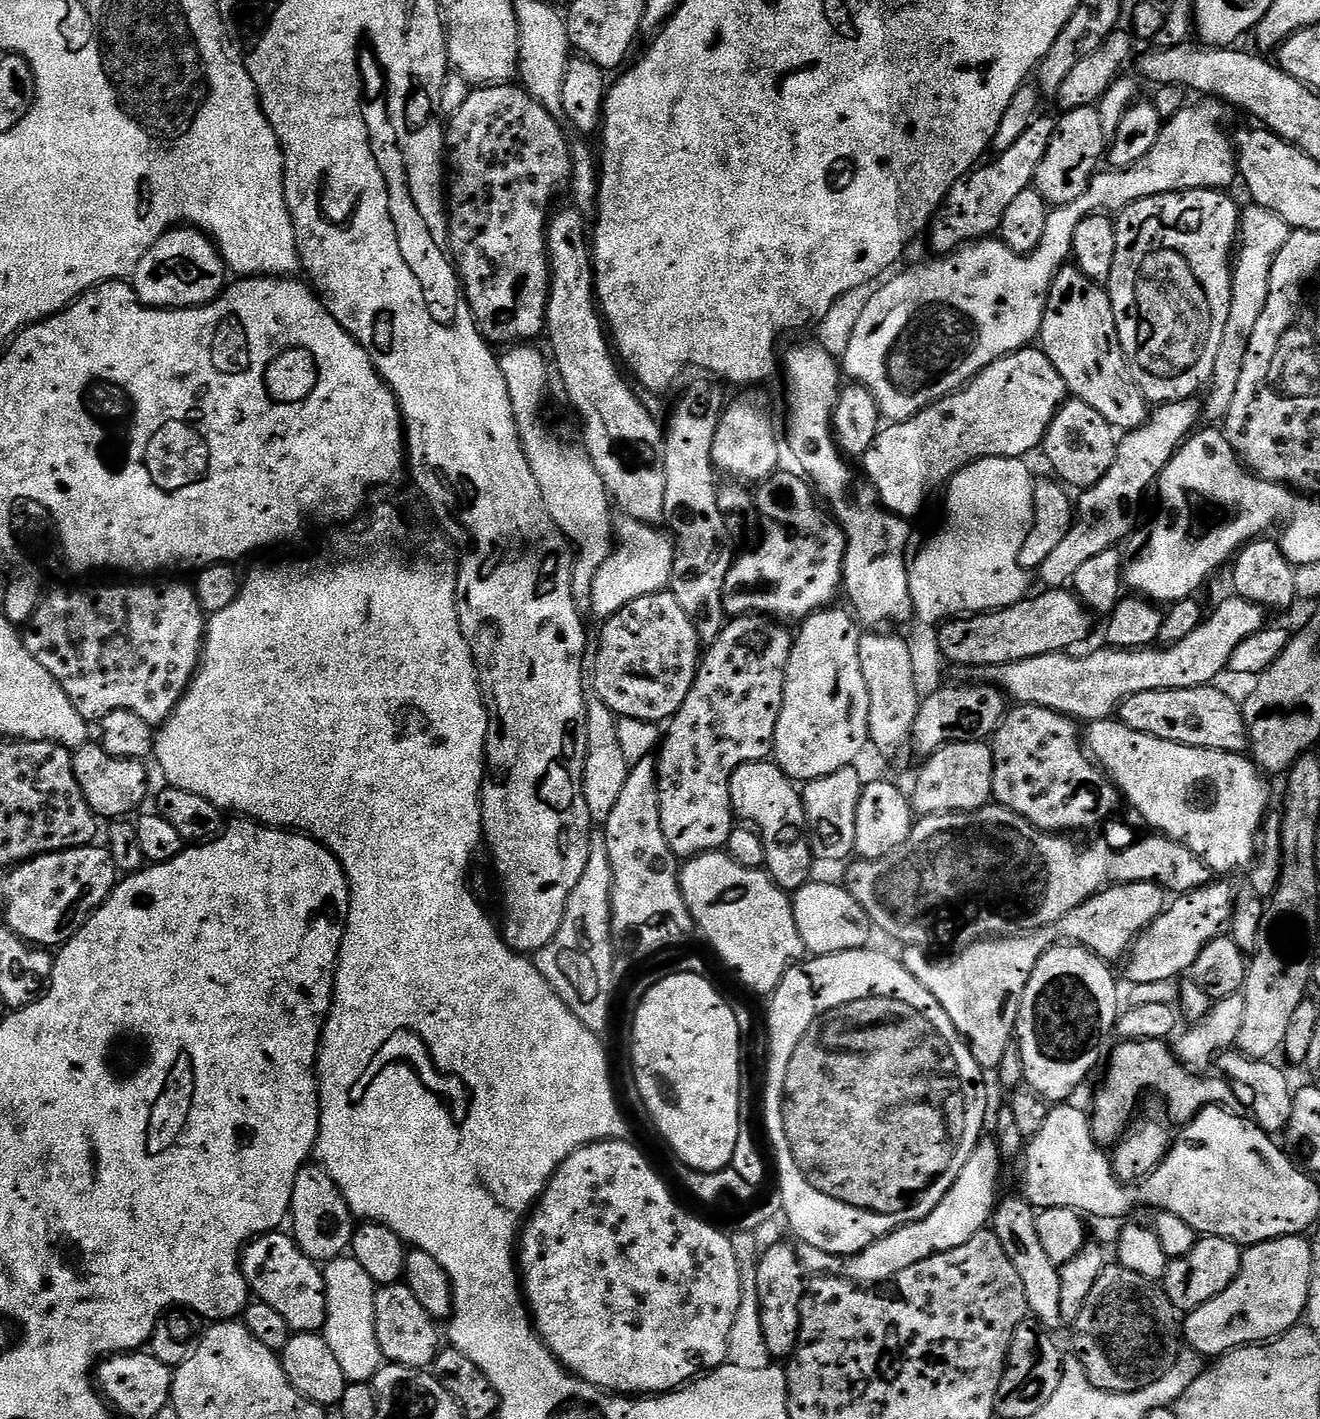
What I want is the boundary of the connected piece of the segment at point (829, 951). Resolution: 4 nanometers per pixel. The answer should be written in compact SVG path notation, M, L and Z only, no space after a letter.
M809 882L802 887L795 889L794 895L791 897L792 909L794 910L794 922L798 926L798 934L802 934L802 942L805 949L813 957L817 956L833 956L839 952L849 952L850 950L858 950L859 948L869 947L872 932L874 933L874 925L869 920L866 910L859 904L856 899L847 890L847 887L836 884L816 884L817 882Z

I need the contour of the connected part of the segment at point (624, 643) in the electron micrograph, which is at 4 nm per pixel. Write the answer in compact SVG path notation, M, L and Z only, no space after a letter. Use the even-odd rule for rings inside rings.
M671 590L634 598L621 612L603 621L598 651L597 688L617 717L667 722L686 702L702 659L694 622L678 606Z

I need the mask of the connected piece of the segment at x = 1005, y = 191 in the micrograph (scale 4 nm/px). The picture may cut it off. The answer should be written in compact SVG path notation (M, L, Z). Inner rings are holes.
M1048 116L1040 118L1033 119L1022 136L1008 150L994 158L997 160L989 159L983 166L973 168L961 180L954 182L948 197L940 205L940 211L932 217L930 233L932 248L936 251L933 253L954 252L969 242L992 238L999 233L1006 206L1010 206L1010 202L1014 202L1022 190L1033 187L1038 166L1042 158L1046 158L1046 150L1056 133L1055 119L1051 120Z

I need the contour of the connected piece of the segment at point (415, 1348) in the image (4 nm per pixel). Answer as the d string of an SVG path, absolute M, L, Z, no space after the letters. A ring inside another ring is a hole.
M404 1283L385 1284L377 1287L376 1291L376 1344L380 1347L383 1358L390 1364L401 1364L407 1368L427 1369L436 1360L436 1353L442 1348L442 1332L438 1329L437 1321L432 1319L430 1314L426 1314L426 1309L422 1307L422 1302L414 1298Z

